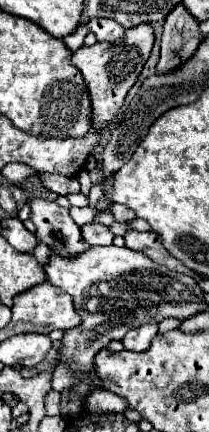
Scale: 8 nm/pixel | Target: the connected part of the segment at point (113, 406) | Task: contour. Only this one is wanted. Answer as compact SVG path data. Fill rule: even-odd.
M93 388L85 401L87 413L121 413L125 407L127 401L123 397L99 388Z

